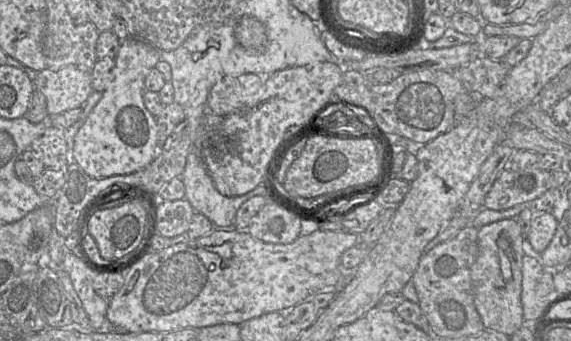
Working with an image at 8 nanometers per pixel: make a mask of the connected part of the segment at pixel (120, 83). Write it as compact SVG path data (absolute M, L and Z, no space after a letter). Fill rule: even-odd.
M128 37L121 42L113 79L103 96L78 130L71 162L76 162L90 177L102 179L144 170L158 153L156 118L144 105L145 79L160 61L160 52L150 44Z

